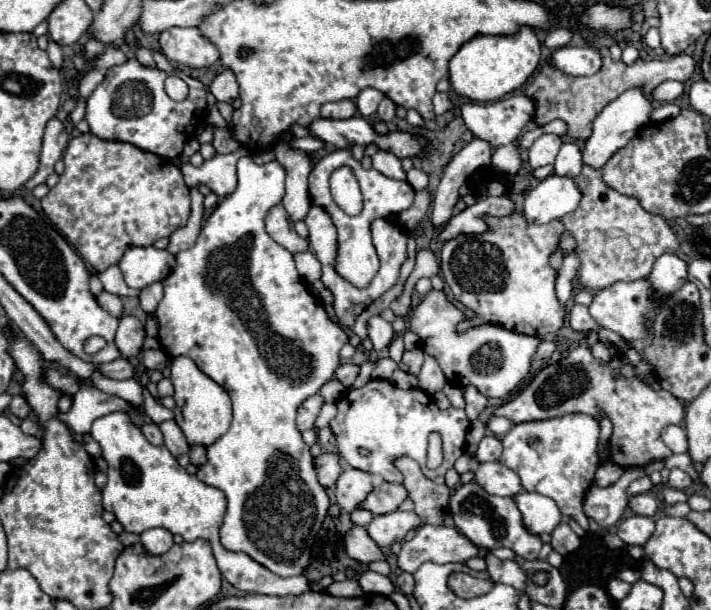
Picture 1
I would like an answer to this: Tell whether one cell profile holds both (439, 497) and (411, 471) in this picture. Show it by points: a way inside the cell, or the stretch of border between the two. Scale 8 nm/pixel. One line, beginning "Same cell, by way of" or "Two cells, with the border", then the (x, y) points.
Same cell, by way of (419, 491)

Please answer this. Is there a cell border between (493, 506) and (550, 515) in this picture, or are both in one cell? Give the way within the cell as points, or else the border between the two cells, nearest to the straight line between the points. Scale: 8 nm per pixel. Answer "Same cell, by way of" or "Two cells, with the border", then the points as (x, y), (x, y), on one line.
Two cells, with the border (513, 498), (515, 505), (521, 511), (523, 525), (527, 528), (527, 531), (539, 536)

